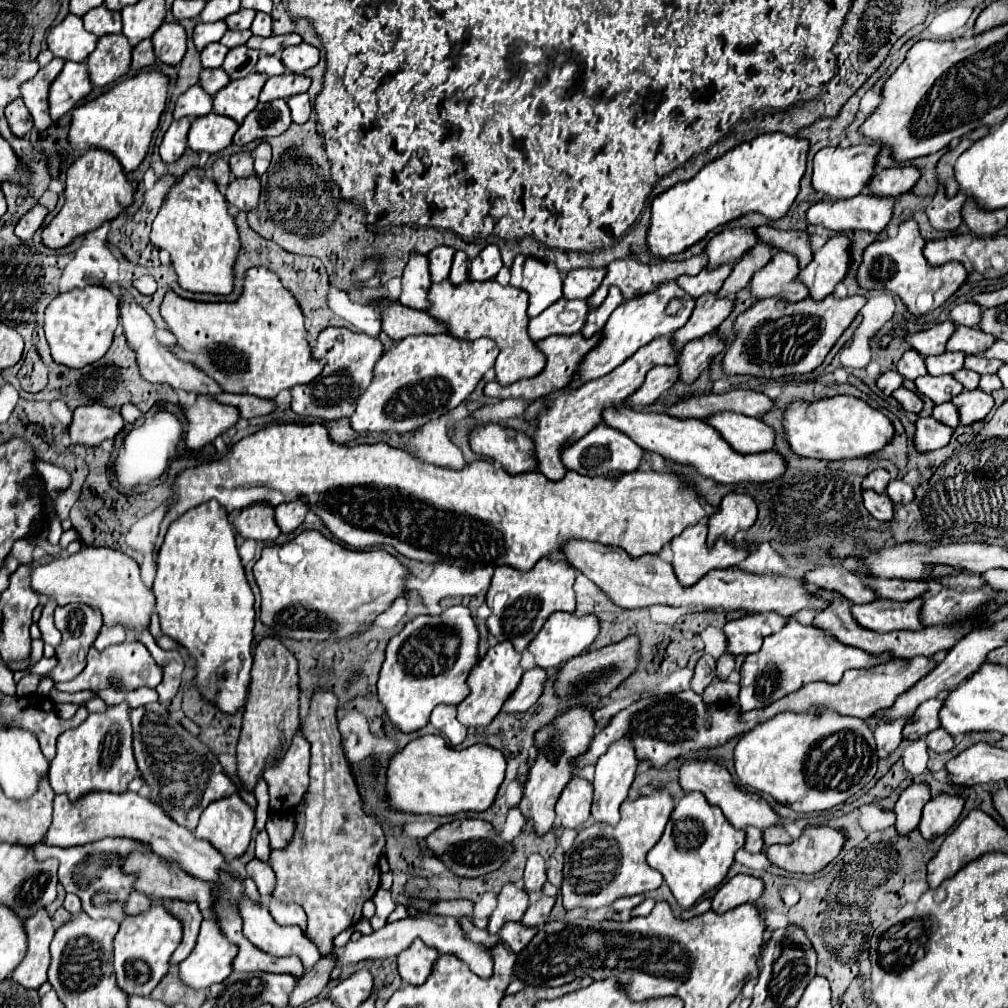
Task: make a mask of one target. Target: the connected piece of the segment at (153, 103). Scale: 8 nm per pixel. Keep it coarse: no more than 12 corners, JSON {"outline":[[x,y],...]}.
{"outline":[[148,70],[74,108],[80,156],[136,170],[166,106],[168,76]]}

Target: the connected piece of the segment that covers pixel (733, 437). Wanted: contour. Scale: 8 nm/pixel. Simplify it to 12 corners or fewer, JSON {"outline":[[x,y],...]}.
{"outline":[[716,412],[704,422],[738,454],[768,452],[774,430],[756,418]]}

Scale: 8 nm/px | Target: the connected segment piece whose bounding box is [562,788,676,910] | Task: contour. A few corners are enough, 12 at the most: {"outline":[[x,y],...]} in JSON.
{"outline":[[624,800],[620,822],[578,832],[564,908],[602,908],[664,878],[646,862],[676,802]]}

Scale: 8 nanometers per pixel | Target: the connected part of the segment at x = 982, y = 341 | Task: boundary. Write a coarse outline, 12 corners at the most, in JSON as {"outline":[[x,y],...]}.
{"outline":[[956,326],[946,350],[982,354],[996,338]]}

